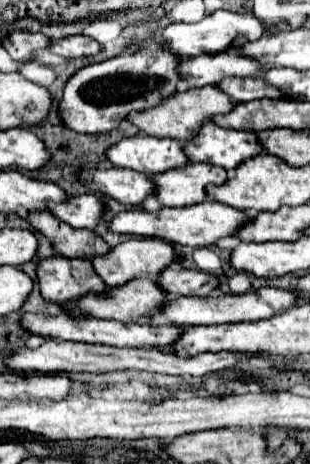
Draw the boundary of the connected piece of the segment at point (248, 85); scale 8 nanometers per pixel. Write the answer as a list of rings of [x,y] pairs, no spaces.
[[[223,78],[217,84],[219,90],[223,90],[235,104],[237,102],[249,102],[255,98],[285,98],[285,94],[261,78]]]

